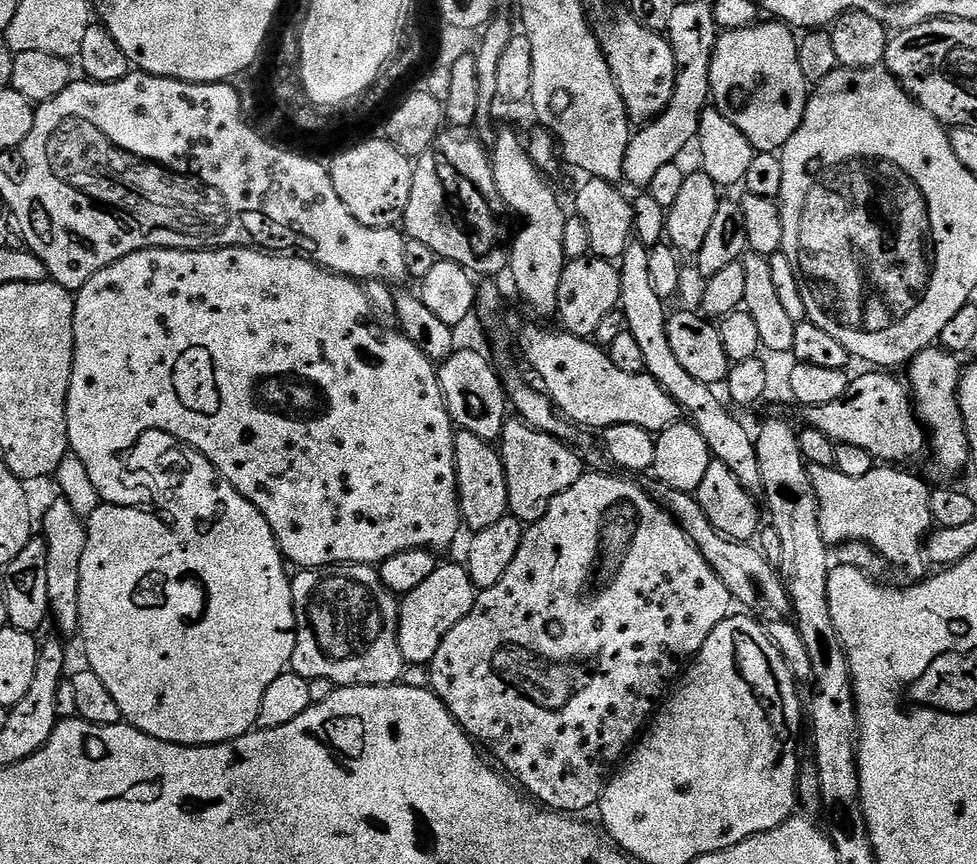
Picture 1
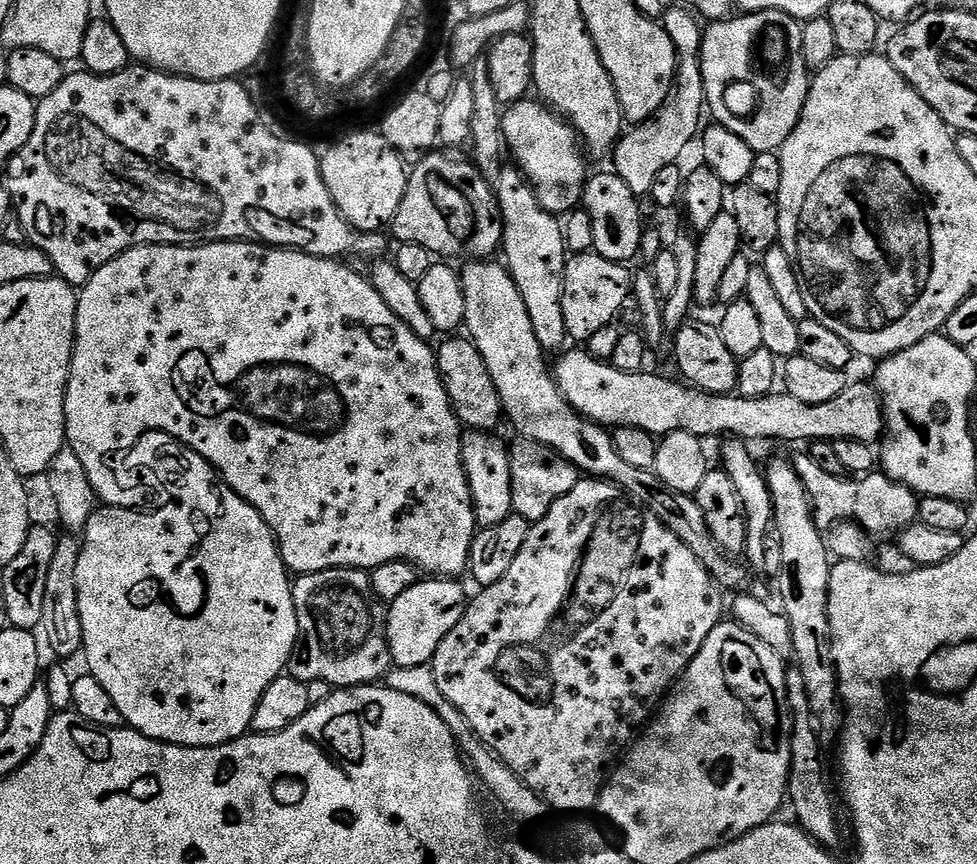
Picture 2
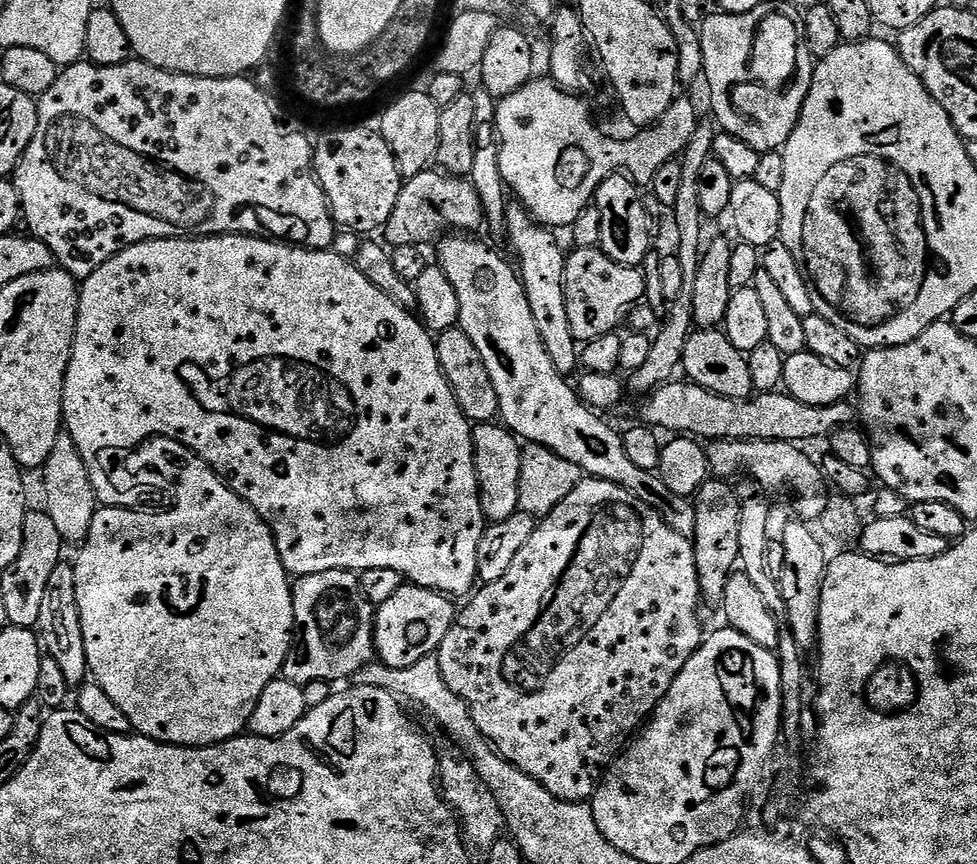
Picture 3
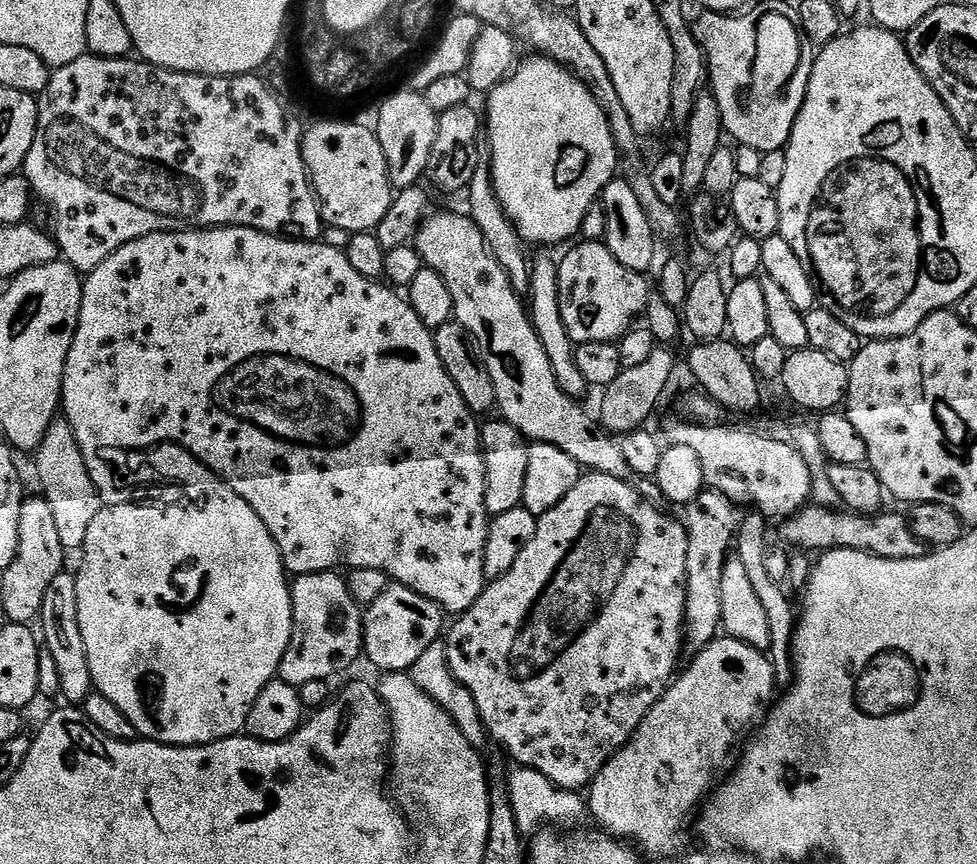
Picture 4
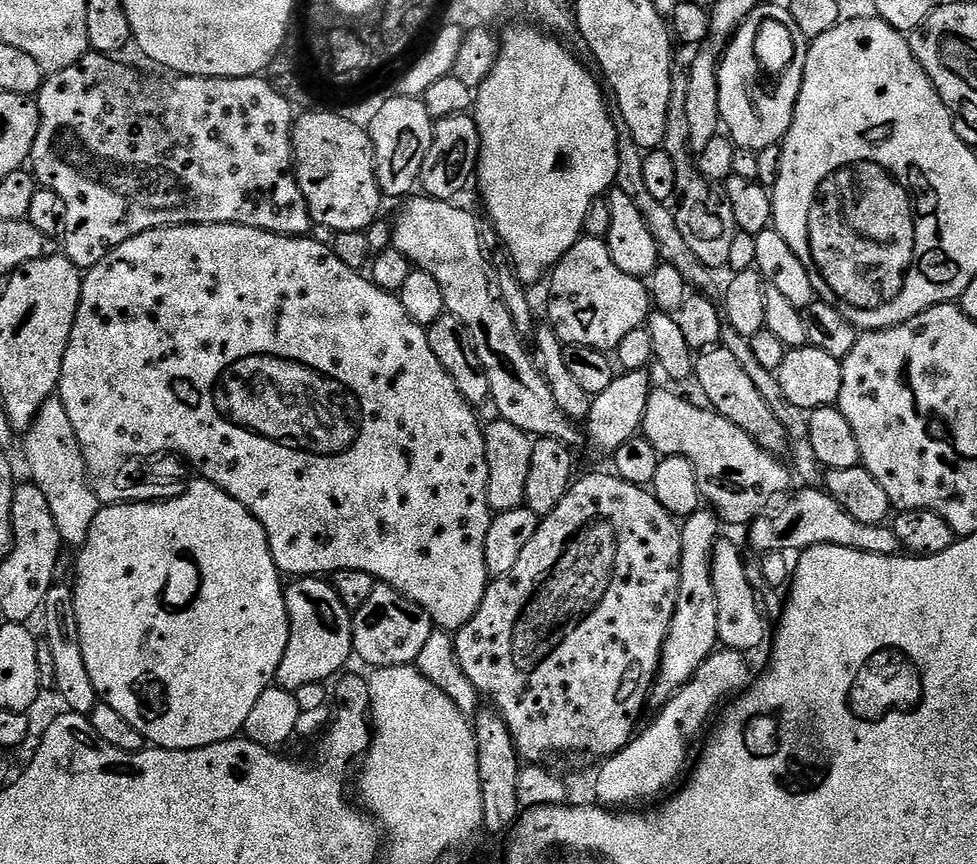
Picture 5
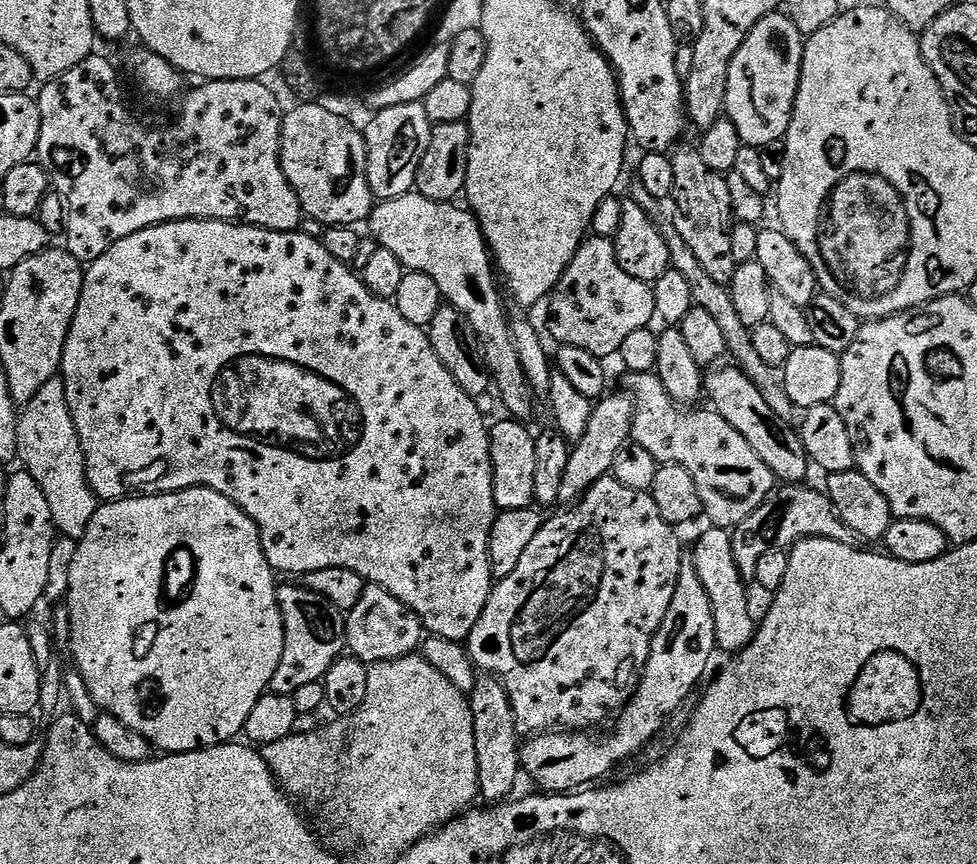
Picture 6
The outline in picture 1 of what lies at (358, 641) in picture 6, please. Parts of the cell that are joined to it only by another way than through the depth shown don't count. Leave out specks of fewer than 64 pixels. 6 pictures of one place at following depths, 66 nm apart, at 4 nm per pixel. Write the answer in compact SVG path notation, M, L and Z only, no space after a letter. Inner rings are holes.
M441 563L418 586L410 590L400 600L400 617L398 618L398 646L402 650L402 658L408 666L427 666L431 664L434 654L438 654L438 646L442 646L442 638L462 622L470 614L474 606L478 590L472 584L467 567L460 564Z

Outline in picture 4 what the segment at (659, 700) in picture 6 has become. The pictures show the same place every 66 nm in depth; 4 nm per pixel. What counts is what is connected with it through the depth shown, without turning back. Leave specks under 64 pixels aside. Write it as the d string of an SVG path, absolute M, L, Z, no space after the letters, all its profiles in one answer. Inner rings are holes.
M705 490L686 506L688 517L682 523L688 531L688 550L686 552L686 574L688 593L686 594L686 614L684 630L689 645L699 650L717 639L722 625L722 570L726 566L734 548L736 530L742 519L738 506L726 494Z

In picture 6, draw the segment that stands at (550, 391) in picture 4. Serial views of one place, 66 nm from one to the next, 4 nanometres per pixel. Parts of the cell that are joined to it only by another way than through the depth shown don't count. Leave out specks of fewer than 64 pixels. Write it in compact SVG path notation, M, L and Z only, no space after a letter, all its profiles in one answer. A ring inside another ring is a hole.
M413 190L407 192L405 196L399 196L393 200L379 201L373 207L372 214L368 217L366 224L367 227L372 227L371 239L375 240L379 247L390 250L390 254L394 254L407 271L430 274L430 278L434 278L434 282L438 282L441 297L451 307L466 314L466 318L470 318L470 326L474 326L480 344L484 347L484 362L488 366L488 371L492 373L495 391L500 391L505 406L512 411L509 413L515 419L524 422L529 419L527 416L532 412L534 393L522 370L518 350L512 341L510 316L509 313L504 313L504 304L500 301L502 288L498 283L497 273L494 271L494 260L490 255L488 242L484 239L480 229L480 223L477 222L471 211L465 210L463 207L461 207L462 209L455 208L456 206L452 202L443 204L437 200L431 200L423 196L422 193Z

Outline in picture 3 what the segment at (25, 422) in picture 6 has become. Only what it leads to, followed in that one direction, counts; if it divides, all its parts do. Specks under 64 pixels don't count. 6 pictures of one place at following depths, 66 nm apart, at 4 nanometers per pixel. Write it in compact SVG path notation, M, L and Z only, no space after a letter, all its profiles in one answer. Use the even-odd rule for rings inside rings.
M61 434L58 442L54 442L54 450L50 458L44 463L44 496L48 499L46 511L50 518L54 518L54 526L63 538L65 545L83 545L90 534L90 522L94 518L98 507L96 491L90 482L90 474L86 470L86 462L82 454L74 446L74 442L67 434Z

